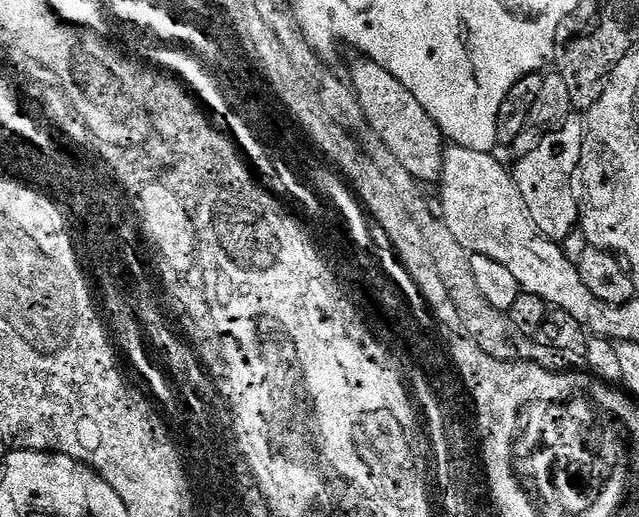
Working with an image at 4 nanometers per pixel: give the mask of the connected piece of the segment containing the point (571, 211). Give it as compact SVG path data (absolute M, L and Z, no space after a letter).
M568 117L558 128L544 133L541 142L513 164L517 190L521 190L521 198L525 198L533 222L543 235L556 242L563 242L571 231L576 231L579 223L577 198L573 198L572 186L572 174L579 165L582 148L581 122L576 118Z

